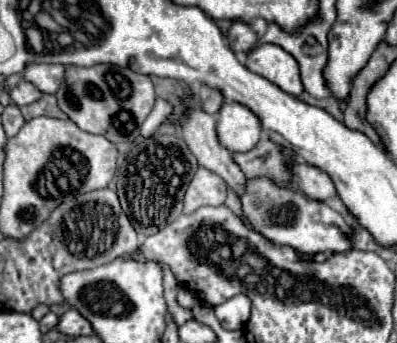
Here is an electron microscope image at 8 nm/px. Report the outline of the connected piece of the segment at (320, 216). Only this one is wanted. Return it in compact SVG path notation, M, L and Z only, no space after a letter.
M247 180L247 192L239 196L241 210L245 220L251 224L251 230L259 232L267 240L279 246L291 246L303 254L317 254L317 252L347 252L351 248L350 239L352 228L345 222L340 213L327 206L321 200L311 200L303 192L295 192L291 188L275 188L271 180Z

